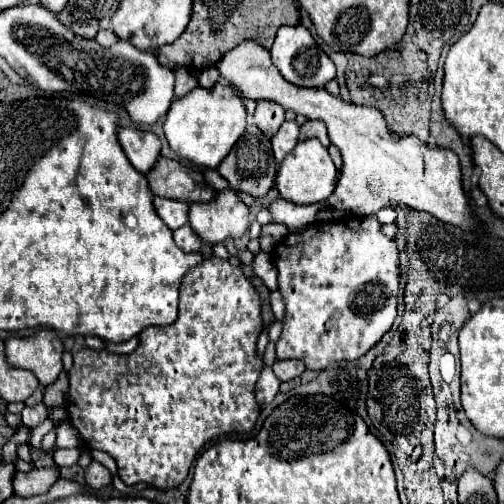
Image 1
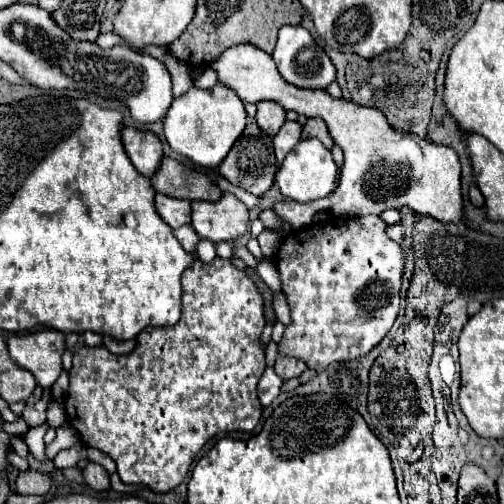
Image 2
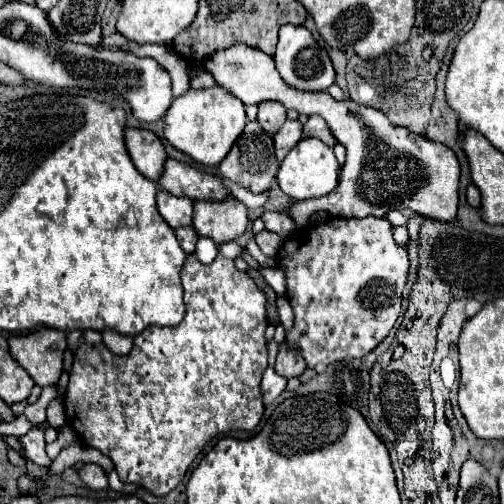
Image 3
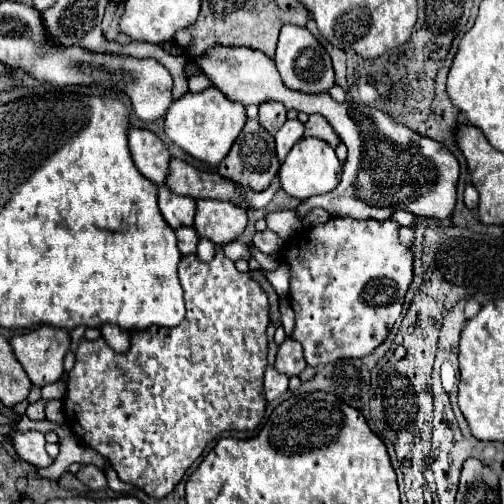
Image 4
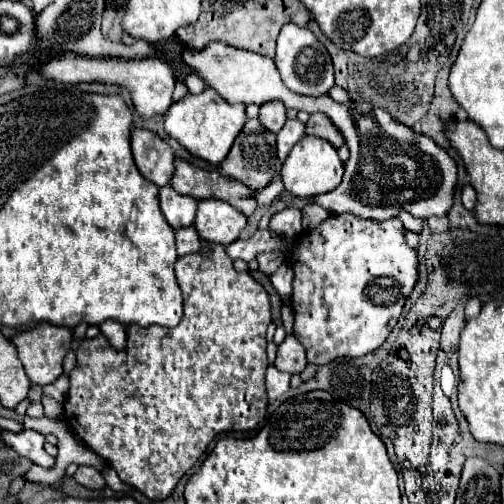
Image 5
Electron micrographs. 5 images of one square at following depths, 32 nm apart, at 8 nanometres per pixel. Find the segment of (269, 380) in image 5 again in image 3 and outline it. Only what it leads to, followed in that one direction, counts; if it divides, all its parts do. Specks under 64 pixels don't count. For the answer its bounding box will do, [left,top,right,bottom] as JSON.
[260,368,286,406]

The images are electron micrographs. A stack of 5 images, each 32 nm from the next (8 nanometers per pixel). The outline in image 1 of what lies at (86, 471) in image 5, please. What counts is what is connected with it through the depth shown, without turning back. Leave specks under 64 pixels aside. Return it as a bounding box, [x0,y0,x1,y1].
[86,462,112,490]

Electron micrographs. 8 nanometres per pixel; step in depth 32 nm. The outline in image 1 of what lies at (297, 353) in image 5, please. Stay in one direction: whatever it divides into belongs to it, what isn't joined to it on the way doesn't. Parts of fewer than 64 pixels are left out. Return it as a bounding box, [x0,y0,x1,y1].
[272,360,306,382]

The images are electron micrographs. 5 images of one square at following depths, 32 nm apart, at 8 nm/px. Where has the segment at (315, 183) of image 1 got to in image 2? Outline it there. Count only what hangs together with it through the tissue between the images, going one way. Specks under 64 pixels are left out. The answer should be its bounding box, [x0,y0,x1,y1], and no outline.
[276,138,338,202]

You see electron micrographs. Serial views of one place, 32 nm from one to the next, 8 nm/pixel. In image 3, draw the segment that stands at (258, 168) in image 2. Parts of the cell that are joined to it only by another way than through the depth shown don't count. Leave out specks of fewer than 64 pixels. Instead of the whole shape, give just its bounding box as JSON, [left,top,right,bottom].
[218,120,278,194]

